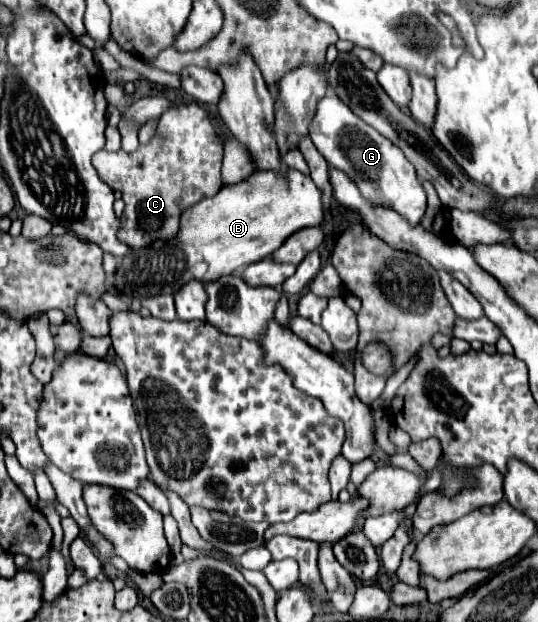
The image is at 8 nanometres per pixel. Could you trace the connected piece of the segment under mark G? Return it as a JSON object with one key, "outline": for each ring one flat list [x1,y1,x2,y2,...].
{"outline":[[326,95,318,101,316,113,308,125,308,133,324,159,332,167,350,175,368,201,398,211,412,225,420,223,420,217,426,211,426,193,412,163,392,141,356,117,356,113,352,113,352,109,348,109,348,105,344,105,336,95]]}

